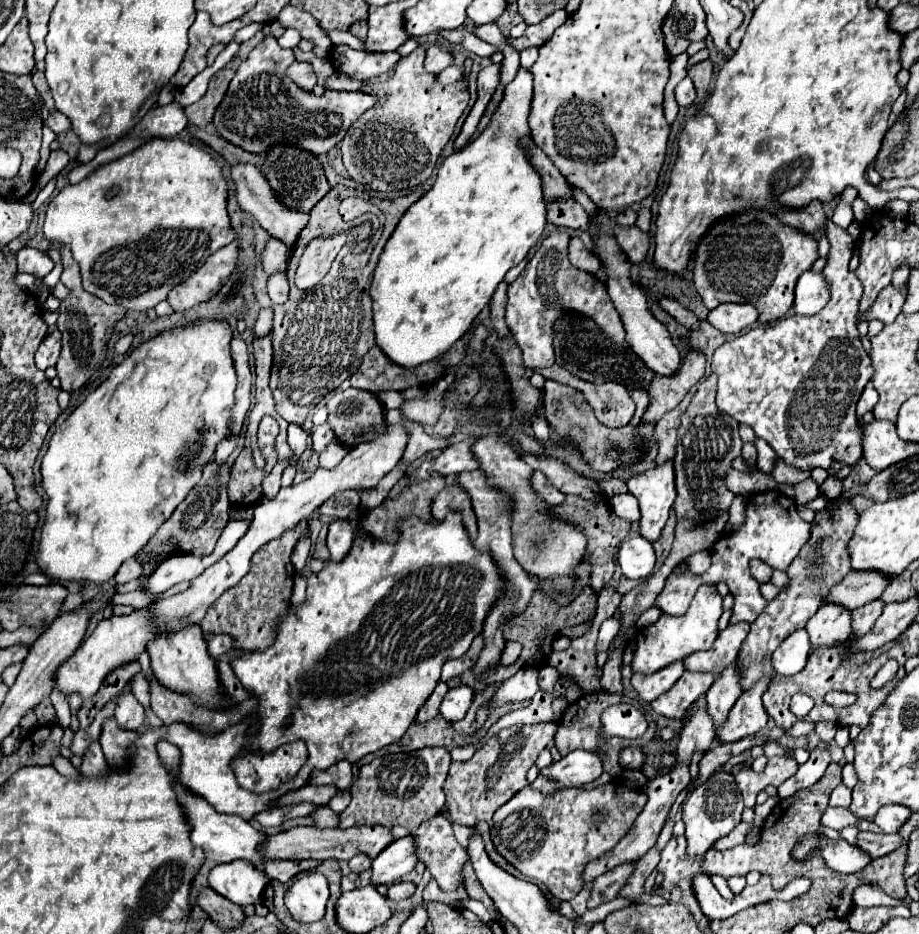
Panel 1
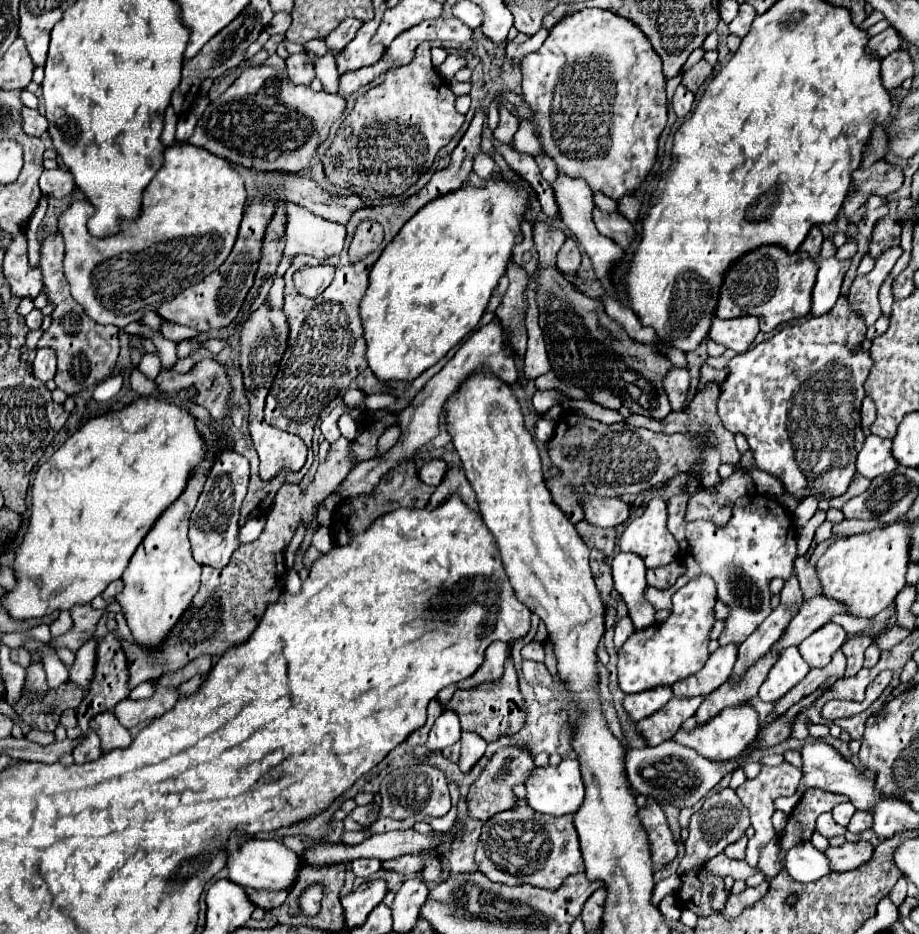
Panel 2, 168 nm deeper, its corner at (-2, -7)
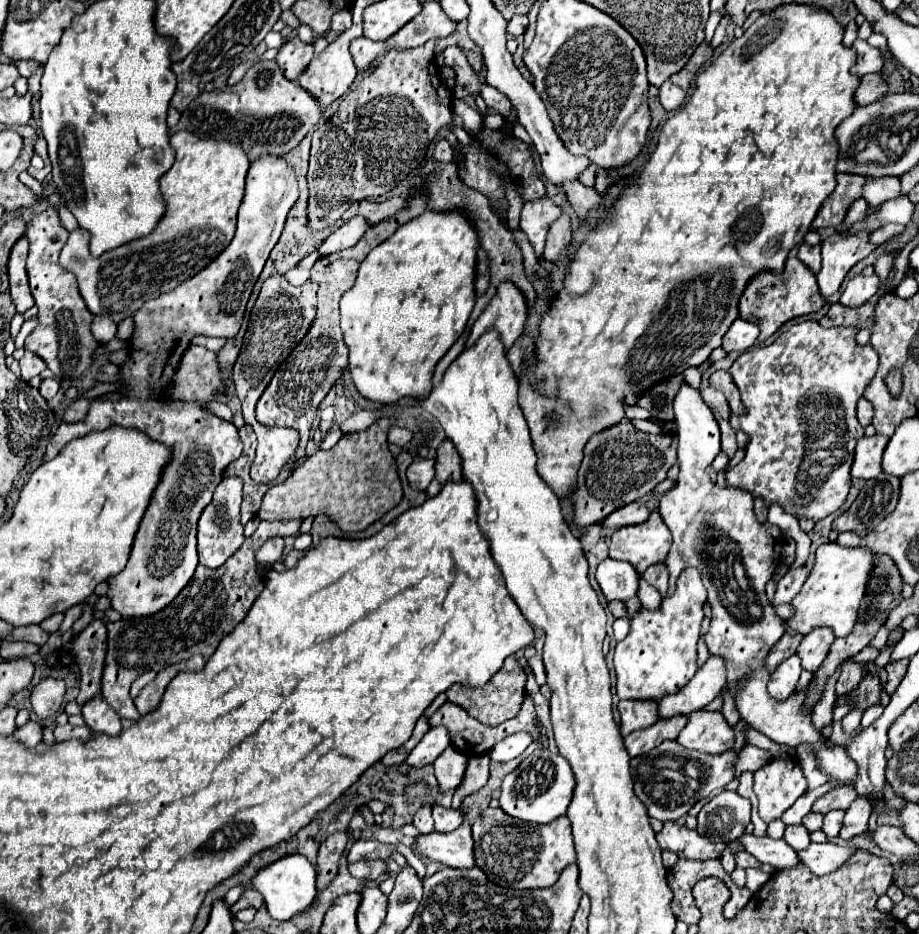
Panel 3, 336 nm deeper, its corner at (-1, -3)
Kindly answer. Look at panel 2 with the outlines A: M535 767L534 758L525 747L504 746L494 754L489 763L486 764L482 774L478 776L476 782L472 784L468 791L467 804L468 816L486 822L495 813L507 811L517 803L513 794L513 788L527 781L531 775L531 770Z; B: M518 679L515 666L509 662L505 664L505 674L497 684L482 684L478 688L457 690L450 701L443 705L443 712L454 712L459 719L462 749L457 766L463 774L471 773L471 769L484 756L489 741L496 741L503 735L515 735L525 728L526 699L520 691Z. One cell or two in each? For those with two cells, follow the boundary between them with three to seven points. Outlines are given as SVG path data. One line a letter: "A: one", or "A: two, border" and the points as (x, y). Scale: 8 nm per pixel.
A: one
B: two, border (461, 732), (475, 732), (487, 742)

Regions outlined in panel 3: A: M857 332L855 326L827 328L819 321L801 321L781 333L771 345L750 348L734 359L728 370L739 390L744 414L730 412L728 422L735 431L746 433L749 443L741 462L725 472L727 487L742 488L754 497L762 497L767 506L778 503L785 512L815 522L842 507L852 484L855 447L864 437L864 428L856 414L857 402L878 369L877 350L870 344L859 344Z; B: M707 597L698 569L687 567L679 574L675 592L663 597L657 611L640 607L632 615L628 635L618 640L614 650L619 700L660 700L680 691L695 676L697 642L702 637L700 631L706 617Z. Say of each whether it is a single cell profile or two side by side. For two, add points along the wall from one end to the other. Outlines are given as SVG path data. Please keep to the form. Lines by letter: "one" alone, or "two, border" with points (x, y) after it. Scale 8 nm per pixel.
A: one
B: one

